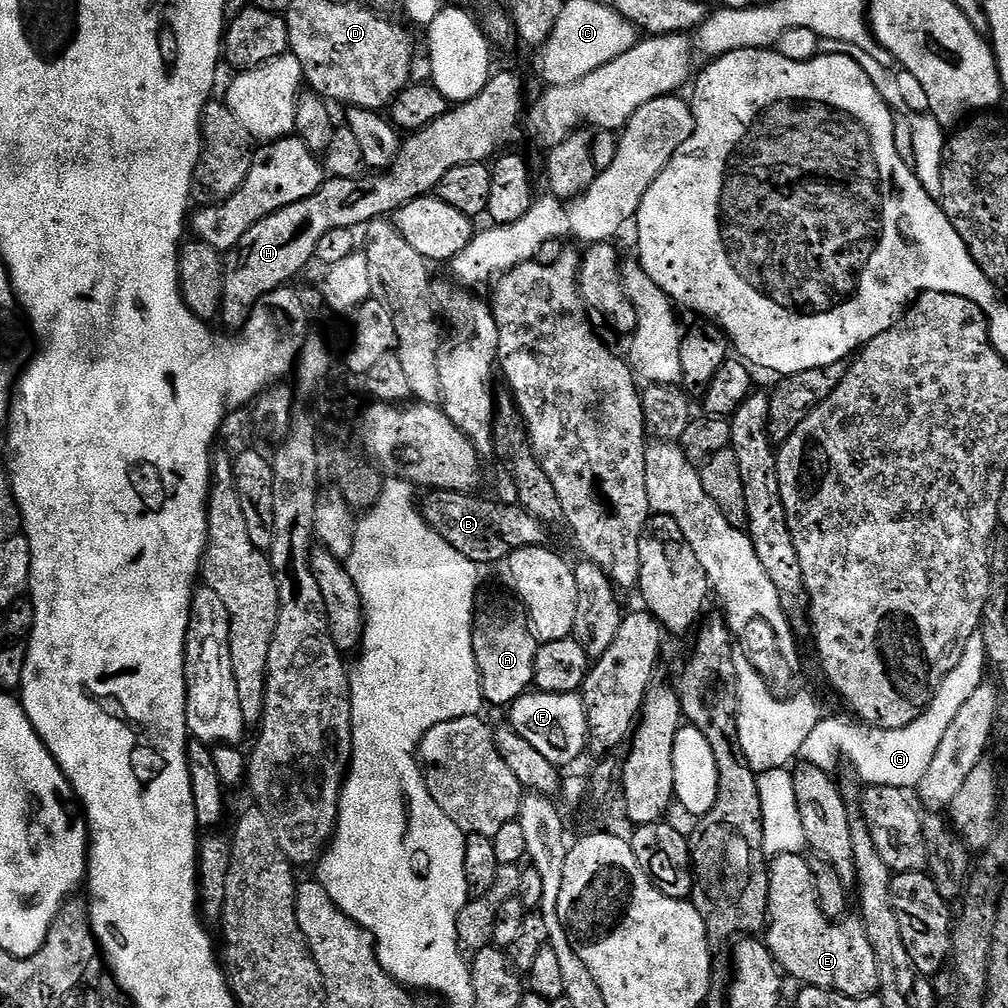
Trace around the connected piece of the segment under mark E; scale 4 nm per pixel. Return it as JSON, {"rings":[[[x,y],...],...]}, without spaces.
{"rings":[[[782,854],[771,861],[768,869],[770,898],[766,943],[777,965],[801,985],[825,988],[844,996],[870,996],[877,991],[874,946],[866,938],[864,922],[859,918],[829,920],[820,909],[812,865],[801,854]]]}

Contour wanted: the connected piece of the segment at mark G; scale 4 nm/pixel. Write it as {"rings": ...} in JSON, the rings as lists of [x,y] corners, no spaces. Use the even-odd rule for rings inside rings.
{"rings":[[[980,634],[974,635],[970,642],[966,642],[966,650],[962,650],[958,666],[954,666],[954,670],[946,674],[942,686],[938,686],[928,709],[914,722],[910,722],[910,726],[882,729],[863,722],[851,724],[848,720],[821,718],[818,726],[814,726],[812,733],[806,737],[799,759],[829,774],[835,773],[840,759],[848,760],[849,766],[865,780],[865,785],[919,789],[922,778],[926,778],[926,770],[930,770],[930,762],[934,762],[934,754],[938,754],[938,746],[942,746],[942,738],[946,738],[946,730],[950,730],[950,722],[954,722],[954,717],[970,699],[970,694],[974,694],[974,690],[985,683],[984,668],[988,667],[983,638]]]}

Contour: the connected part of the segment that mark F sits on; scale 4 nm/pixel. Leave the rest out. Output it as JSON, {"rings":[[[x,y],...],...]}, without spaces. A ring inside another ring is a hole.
{"rings":[[[529,690],[511,704],[510,712],[510,727],[554,765],[572,764],[588,748],[586,710],[583,699],[575,692],[559,696]]]}

